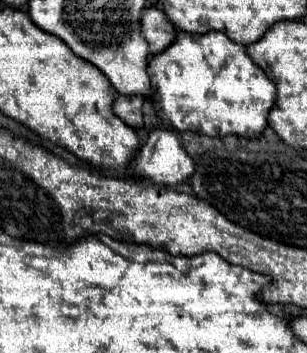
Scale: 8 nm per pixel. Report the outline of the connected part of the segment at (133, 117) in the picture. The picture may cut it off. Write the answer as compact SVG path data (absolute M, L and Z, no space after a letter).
M117 95L117 99L113 101L113 113L119 115L119 119L123 119L129 127L137 129L143 125L143 97L141 95Z

